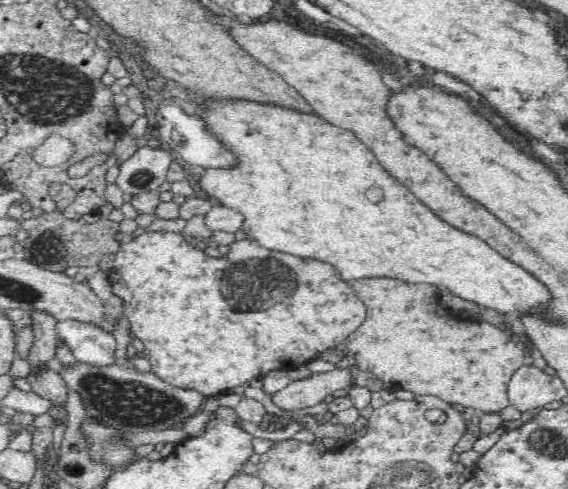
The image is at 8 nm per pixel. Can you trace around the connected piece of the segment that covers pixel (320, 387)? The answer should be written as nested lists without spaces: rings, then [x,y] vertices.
[[[333,368],[326,372],[311,372],[301,380],[290,381],[272,396],[272,401],[283,410],[305,410],[320,403],[328,394],[340,393],[351,385],[347,368]]]

